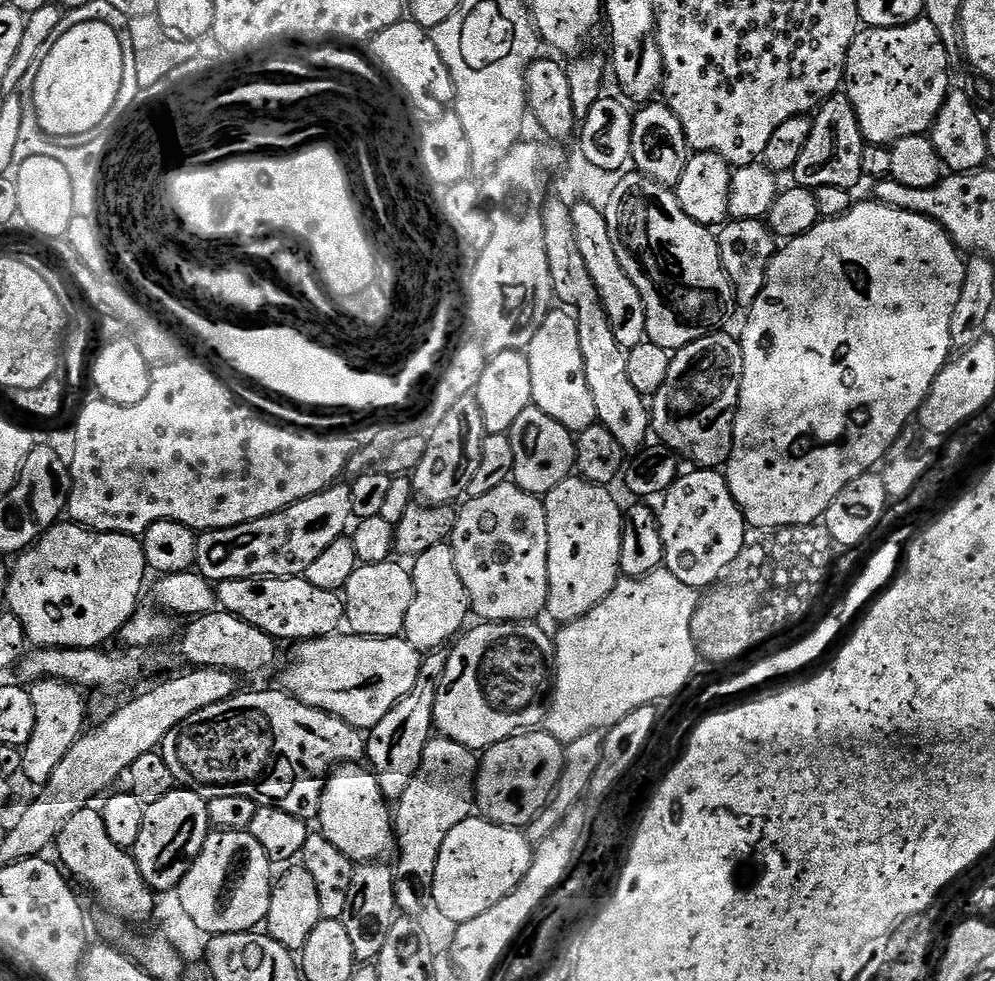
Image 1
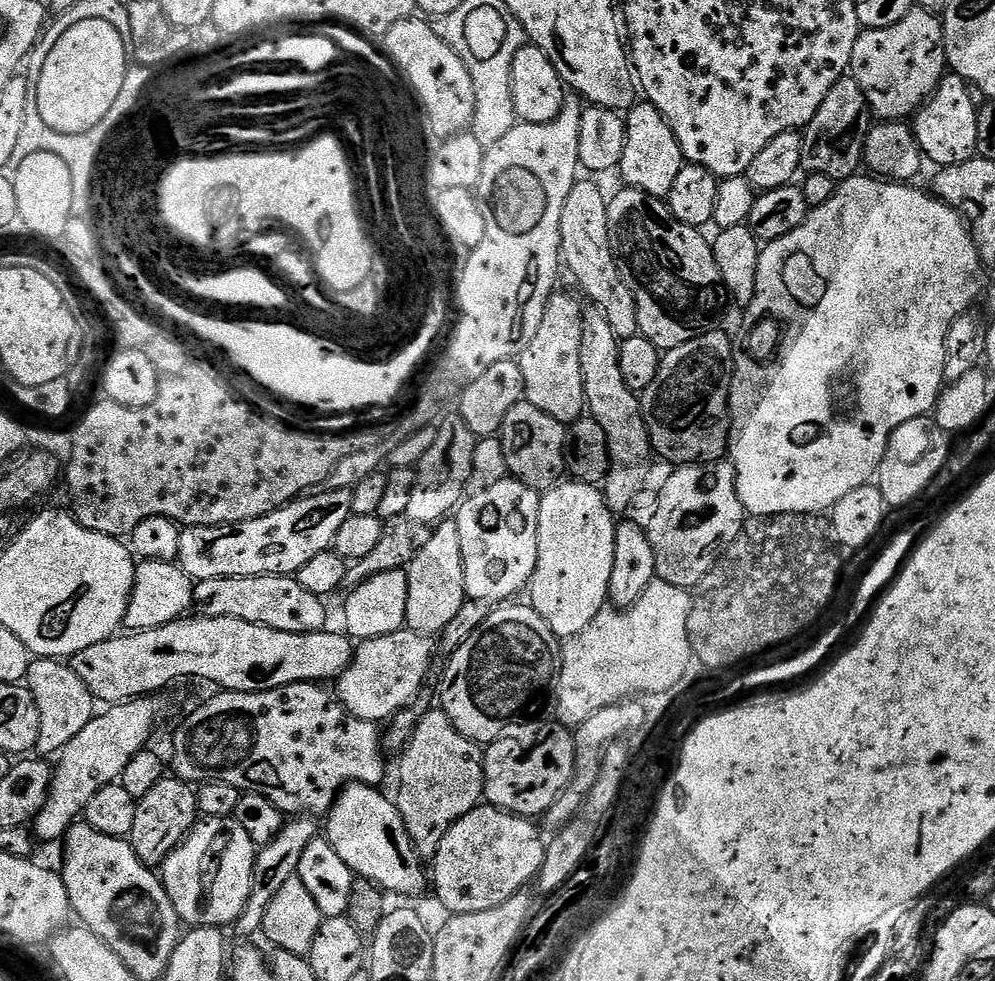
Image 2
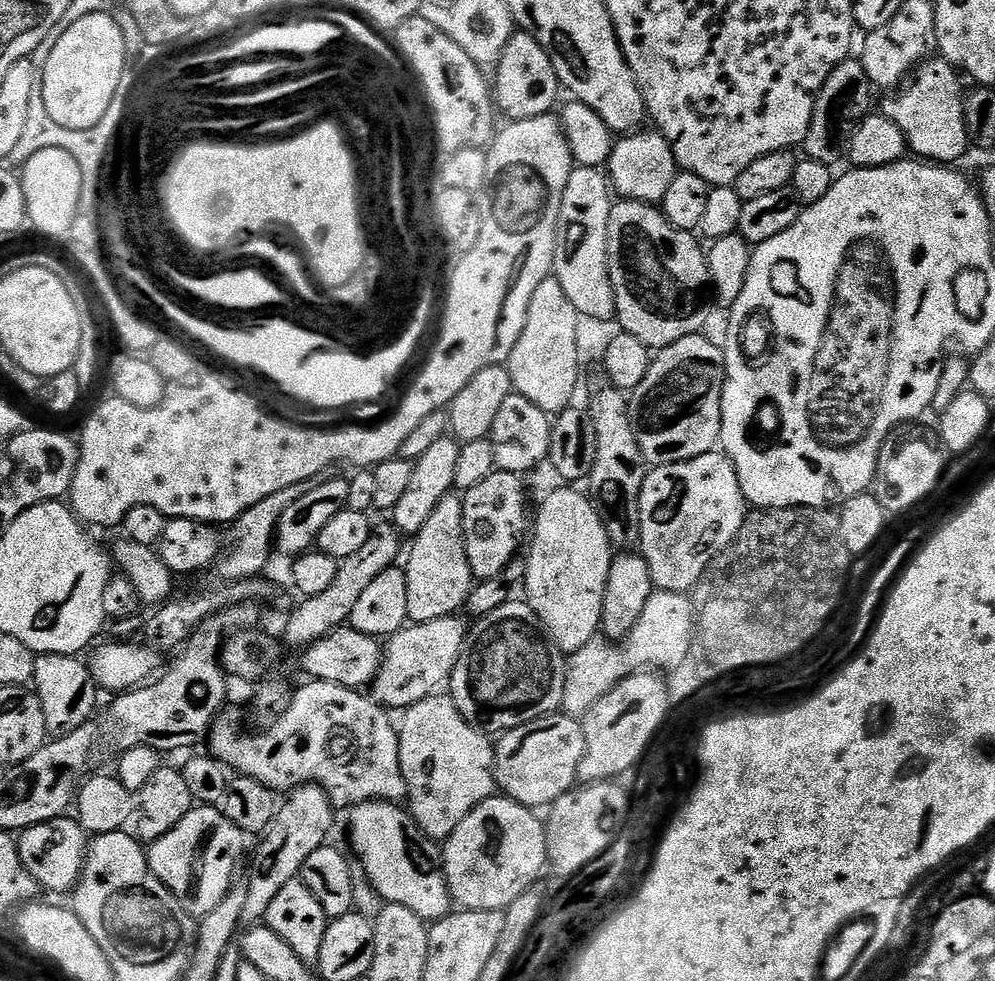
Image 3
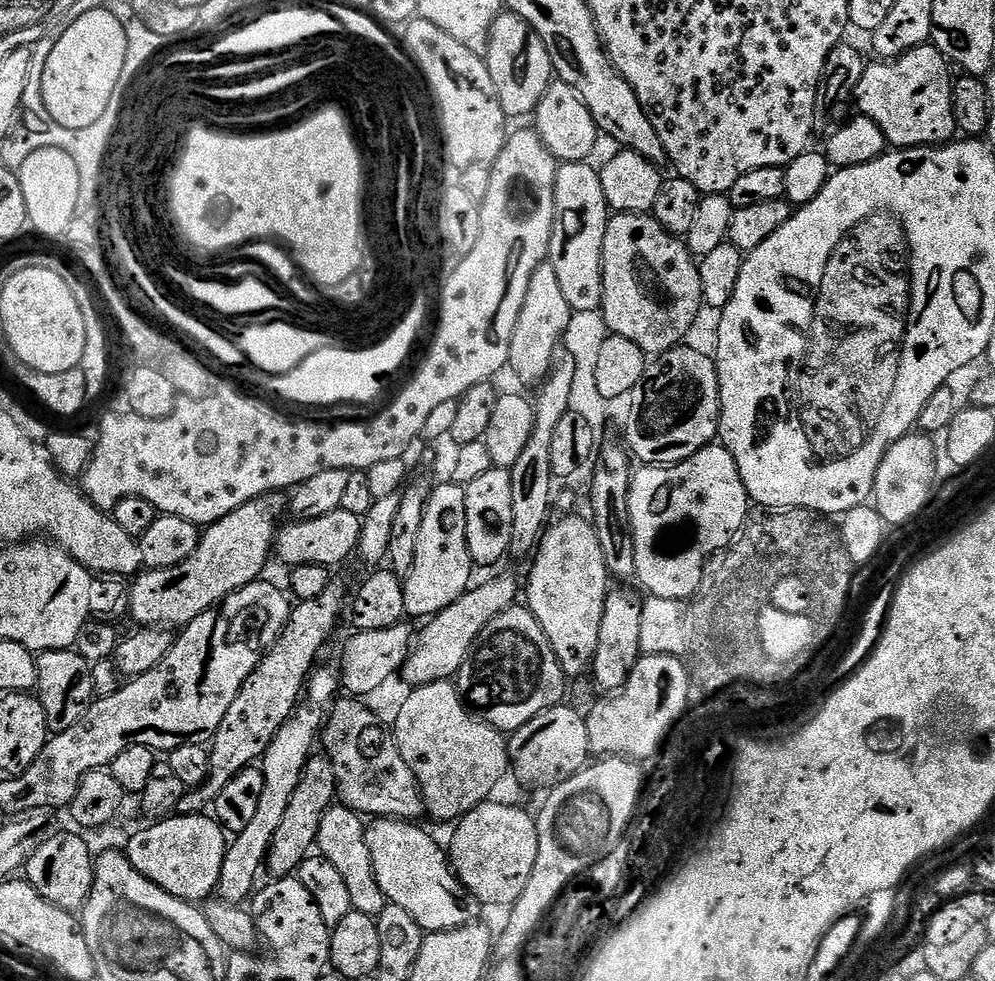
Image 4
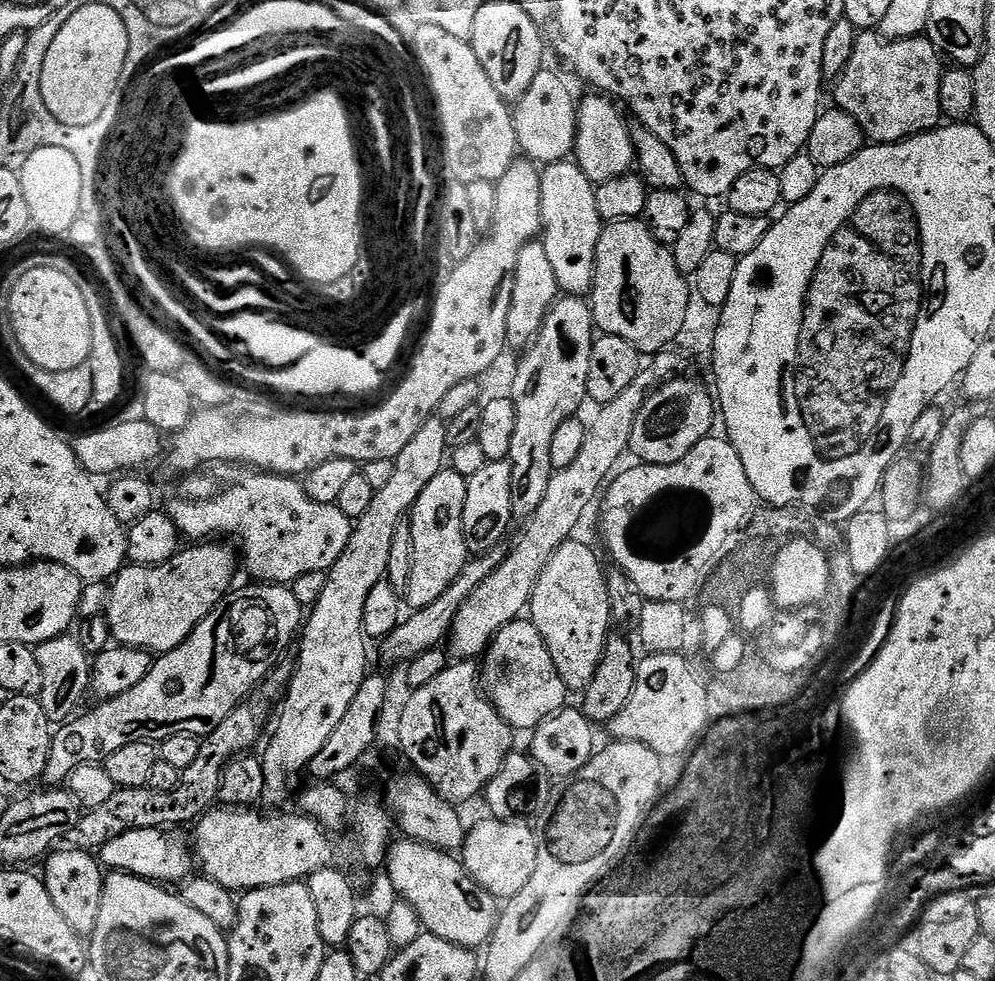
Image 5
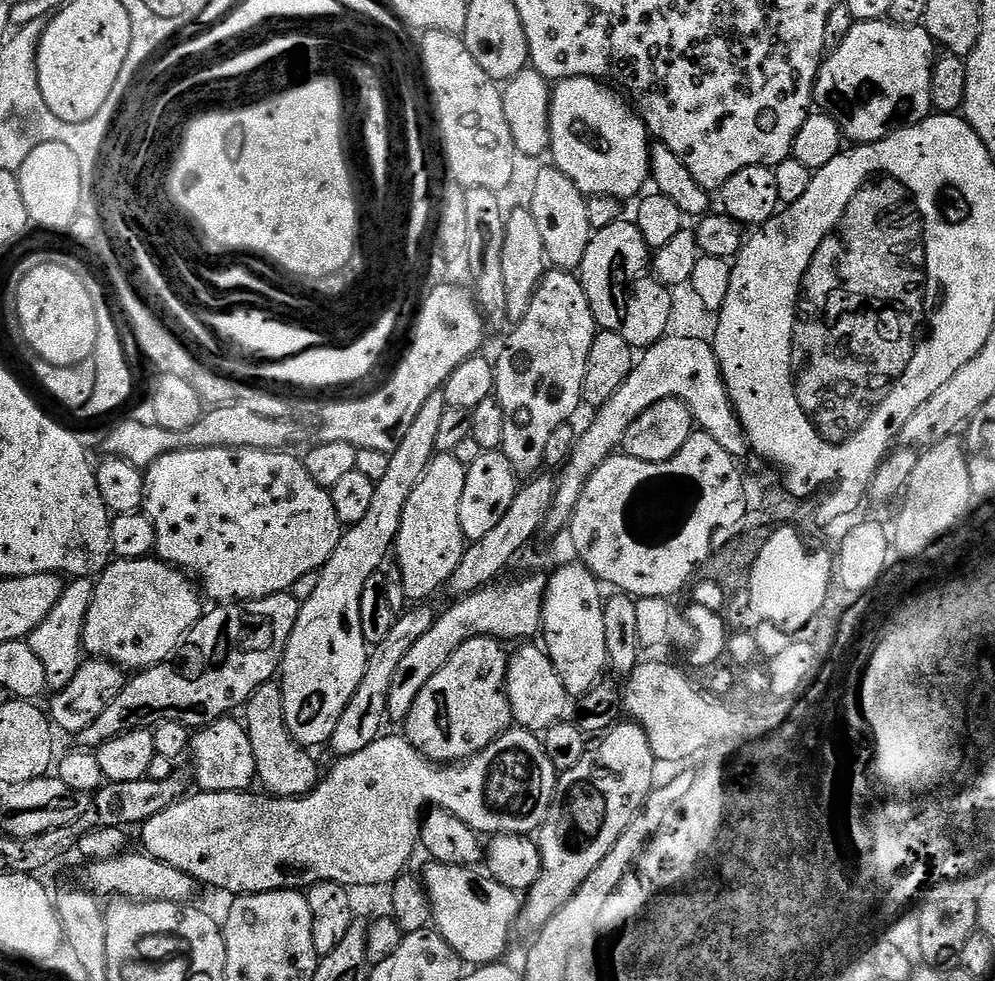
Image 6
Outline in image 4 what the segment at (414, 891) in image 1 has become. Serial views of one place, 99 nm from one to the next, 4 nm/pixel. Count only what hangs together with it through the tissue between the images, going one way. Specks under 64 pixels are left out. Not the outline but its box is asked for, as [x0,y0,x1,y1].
[394,680,509,821]

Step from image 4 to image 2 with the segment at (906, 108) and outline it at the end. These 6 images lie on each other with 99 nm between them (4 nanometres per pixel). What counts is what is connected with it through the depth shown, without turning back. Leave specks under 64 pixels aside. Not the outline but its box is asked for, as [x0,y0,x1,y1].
[910,74,978,168]

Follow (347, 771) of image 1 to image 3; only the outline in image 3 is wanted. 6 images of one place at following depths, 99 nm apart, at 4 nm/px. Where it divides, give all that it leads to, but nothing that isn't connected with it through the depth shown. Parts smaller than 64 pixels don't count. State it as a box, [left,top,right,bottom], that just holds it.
[347,800,454,922]

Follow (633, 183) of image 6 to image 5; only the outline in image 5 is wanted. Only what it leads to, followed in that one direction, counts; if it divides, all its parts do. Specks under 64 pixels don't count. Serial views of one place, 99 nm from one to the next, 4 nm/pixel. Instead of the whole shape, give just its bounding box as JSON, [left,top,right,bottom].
[574,95,636,185]

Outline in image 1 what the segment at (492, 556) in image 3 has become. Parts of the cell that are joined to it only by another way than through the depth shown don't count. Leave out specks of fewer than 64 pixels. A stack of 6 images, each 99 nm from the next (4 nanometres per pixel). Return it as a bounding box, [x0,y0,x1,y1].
[450,482,548,622]

